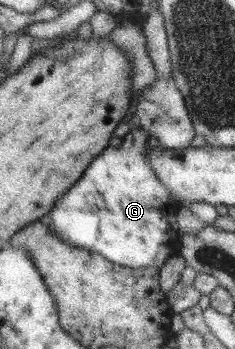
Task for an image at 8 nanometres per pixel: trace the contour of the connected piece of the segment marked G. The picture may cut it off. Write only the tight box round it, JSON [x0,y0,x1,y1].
[42,127,185,269]

